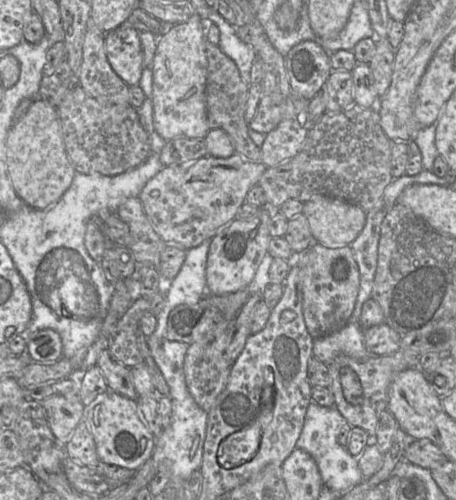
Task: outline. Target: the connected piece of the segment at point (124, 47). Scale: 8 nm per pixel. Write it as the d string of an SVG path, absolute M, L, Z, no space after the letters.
M122 27L106 33L105 54L113 71L130 87L138 85L143 68L143 49L139 32Z

